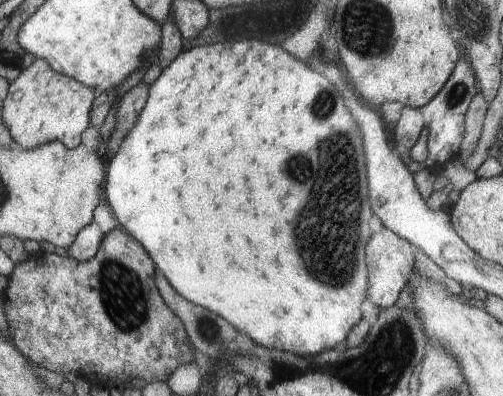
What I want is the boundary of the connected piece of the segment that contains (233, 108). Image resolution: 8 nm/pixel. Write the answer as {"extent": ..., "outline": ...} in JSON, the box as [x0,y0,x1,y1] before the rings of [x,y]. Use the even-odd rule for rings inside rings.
{"extent":[105,39,373,356],"outline":[[[248,39],[225,44],[197,45],[182,50],[171,64],[162,70],[160,76],[148,88],[148,93],[148,99],[136,125],[121,141],[117,152],[111,158],[107,172],[105,196],[120,226],[143,245],[156,268],[161,270],[183,298],[222,316],[257,345],[305,356],[317,354],[323,348],[333,348],[339,342],[343,343],[352,326],[362,319],[362,304],[366,299],[368,287],[365,244],[371,238],[369,218],[373,216],[373,212],[367,194],[369,186],[362,132],[348,109],[342,92],[327,77],[287,54],[281,45]]]}

